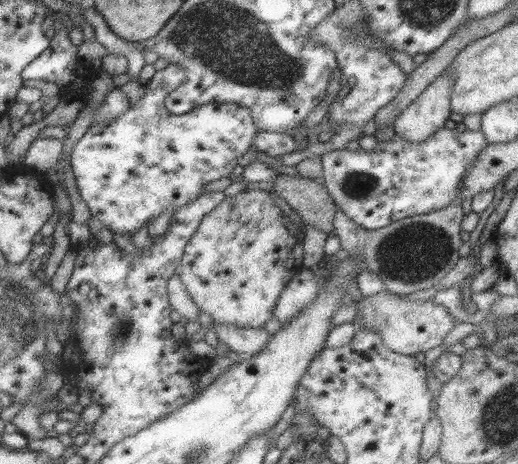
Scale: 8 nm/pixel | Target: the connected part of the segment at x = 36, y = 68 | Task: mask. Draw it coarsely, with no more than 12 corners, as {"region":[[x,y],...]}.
{"region":[[59,22],[21,80],[57,85],[59,98],[89,102],[93,70]]}

